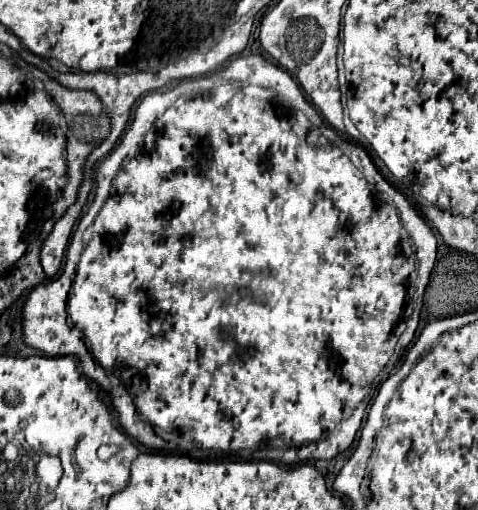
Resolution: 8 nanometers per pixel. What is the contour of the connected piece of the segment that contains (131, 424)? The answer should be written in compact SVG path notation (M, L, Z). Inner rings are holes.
M251 54L237 56L235 61L229 63L229 67L213 73L211 77L193 78L197 77L171 81L171 84L163 89L143 93L133 103L131 113L134 113L134 119L124 137L122 136L119 147L105 159L105 163L101 161L97 165L95 199L89 205L87 213L81 217L77 231L73 233L73 239L65 253L63 273L57 279L51 279L51 281L45 281L45 283L33 287L25 299L23 341L25 341L25 345L39 349L51 357L57 357L57 355L77 357L80 361L82 376L101 385L107 393L113 389L109 376L117 377L125 385L127 393L133 397L133 401L129 401L129 397L125 397L125 393L123 393L123 395L115 395L111 399L115 411L119 413L119 423L133 439L143 443L147 449L159 449L159 435L155 435L155 431L153 431L153 427L159 427L163 431L169 431L169 433L193 443L199 449L237 451L237 449L265 447L265 449L283 449L285 451L289 447L303 445L297 449L289 449L289 465L303 463L309 459L333 459L337 453L345 451L353 443L355 433L361 427L365 405L359 405L359 403L369 393L369 386L370 394L372 394L375 386L379 384L379 379L389 376L389 372L396 367L395 363L398 363L405 353L406 349L404 348L414 339L415 331L412 331L412 323L409 327L410 321L405 320L416 307L423 306L426 289L411 288L411 283L415 279L415 257L419 259L419 283L425 287L429 281L429 273L435 265L435 249L437 249L435 235L433 235L431 227L425 223L425 219L413 207L409 207L409 201L377 173L377 169L371 163L371 159L367 157L367 153L359 145L345 141L345 149L349 149L349 157L353 157L353 161L357 161L357 167L369 177L369 181L373 181L377 185L377 189L381 189L381 193L385 193L393 199L401 217L397 217L397 211L379 211L381 193L375 187L371 187L371 183L351 163L351 159L339 147L333 147L329 143L329 139L321 133L321 129L315 127L315 125L325 123L325 119L311 107L311 103L307 103L297 81L281 67L273 65L271 61L263 59L261 55ZM399 219L403 221L405 227L401 225ZM68 316L72 326L67 323ZM137 411L153 427L145 425L145 421L141 421L141 417L137 417Z

